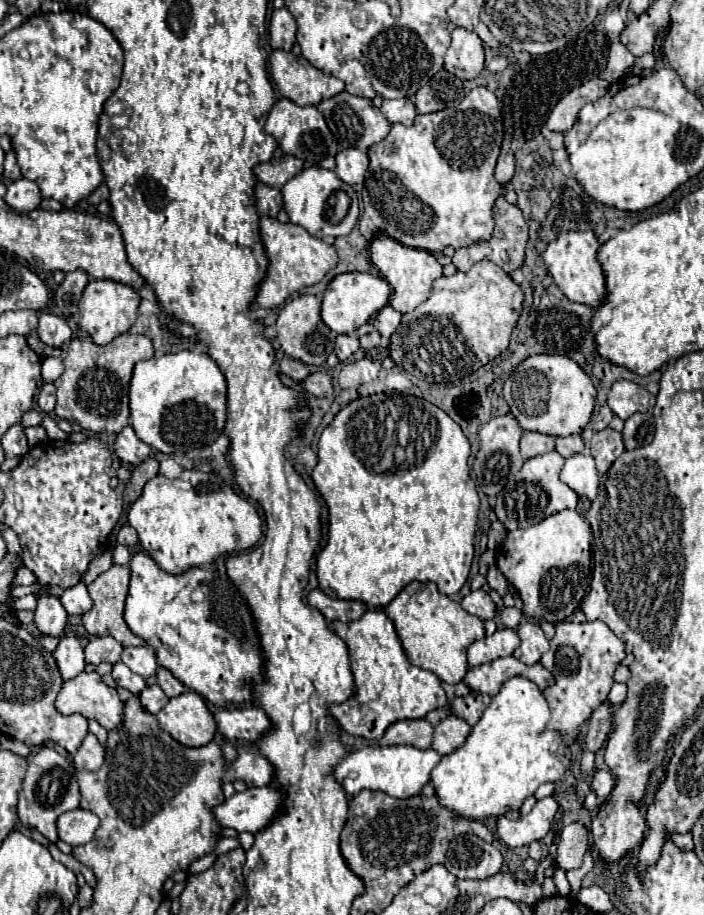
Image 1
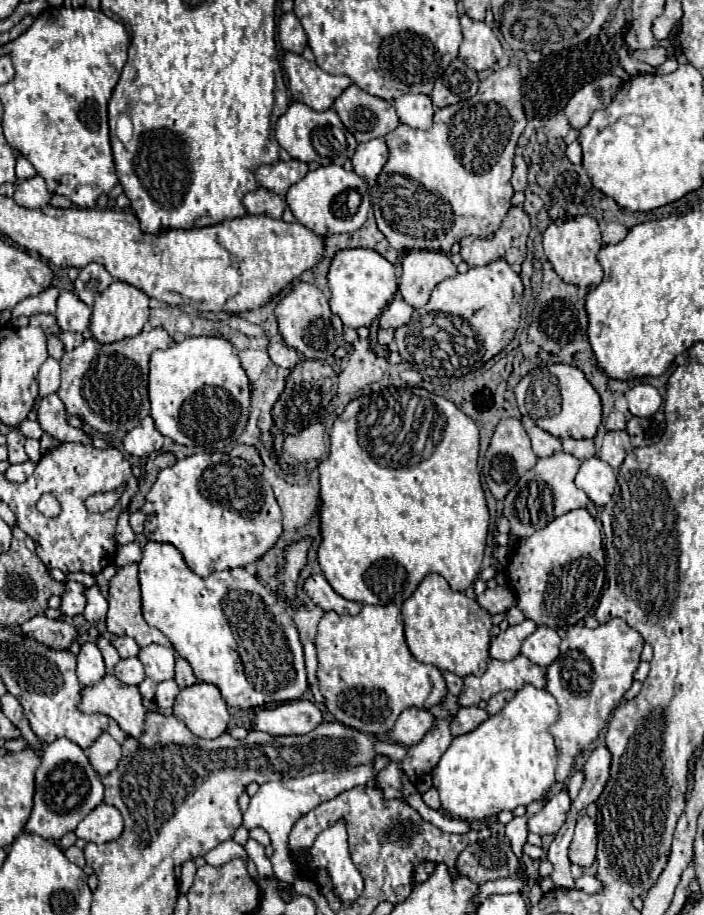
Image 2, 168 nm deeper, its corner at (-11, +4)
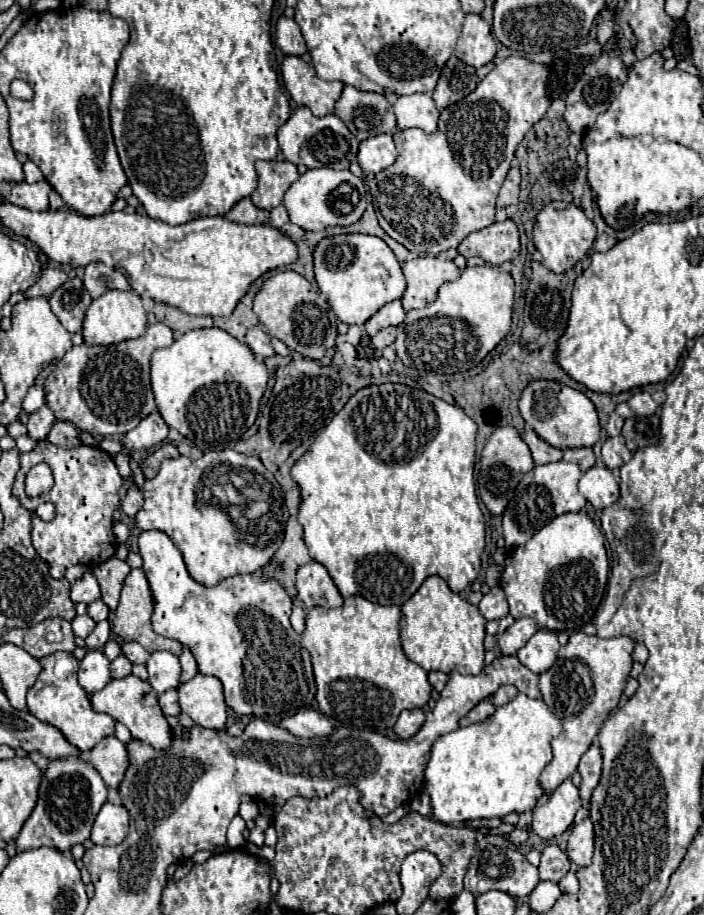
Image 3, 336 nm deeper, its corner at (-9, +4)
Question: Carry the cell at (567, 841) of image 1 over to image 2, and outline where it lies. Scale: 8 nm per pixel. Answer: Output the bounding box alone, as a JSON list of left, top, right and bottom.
[569,815,597,867]

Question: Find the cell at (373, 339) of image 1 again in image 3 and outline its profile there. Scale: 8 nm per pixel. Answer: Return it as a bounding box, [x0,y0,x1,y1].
[371,327,397,349]

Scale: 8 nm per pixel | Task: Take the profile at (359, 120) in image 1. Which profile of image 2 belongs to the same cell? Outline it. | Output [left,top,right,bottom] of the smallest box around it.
[333,85,399,141]

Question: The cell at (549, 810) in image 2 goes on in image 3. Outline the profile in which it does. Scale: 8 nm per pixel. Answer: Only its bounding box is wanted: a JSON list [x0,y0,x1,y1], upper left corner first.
[531,779,581,839]

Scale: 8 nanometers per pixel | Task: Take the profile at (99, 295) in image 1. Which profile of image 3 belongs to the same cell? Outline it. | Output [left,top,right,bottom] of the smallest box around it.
[83,289,147,345]

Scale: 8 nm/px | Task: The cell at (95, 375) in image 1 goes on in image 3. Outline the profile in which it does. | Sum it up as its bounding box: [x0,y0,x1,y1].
[45,323,173,437]

